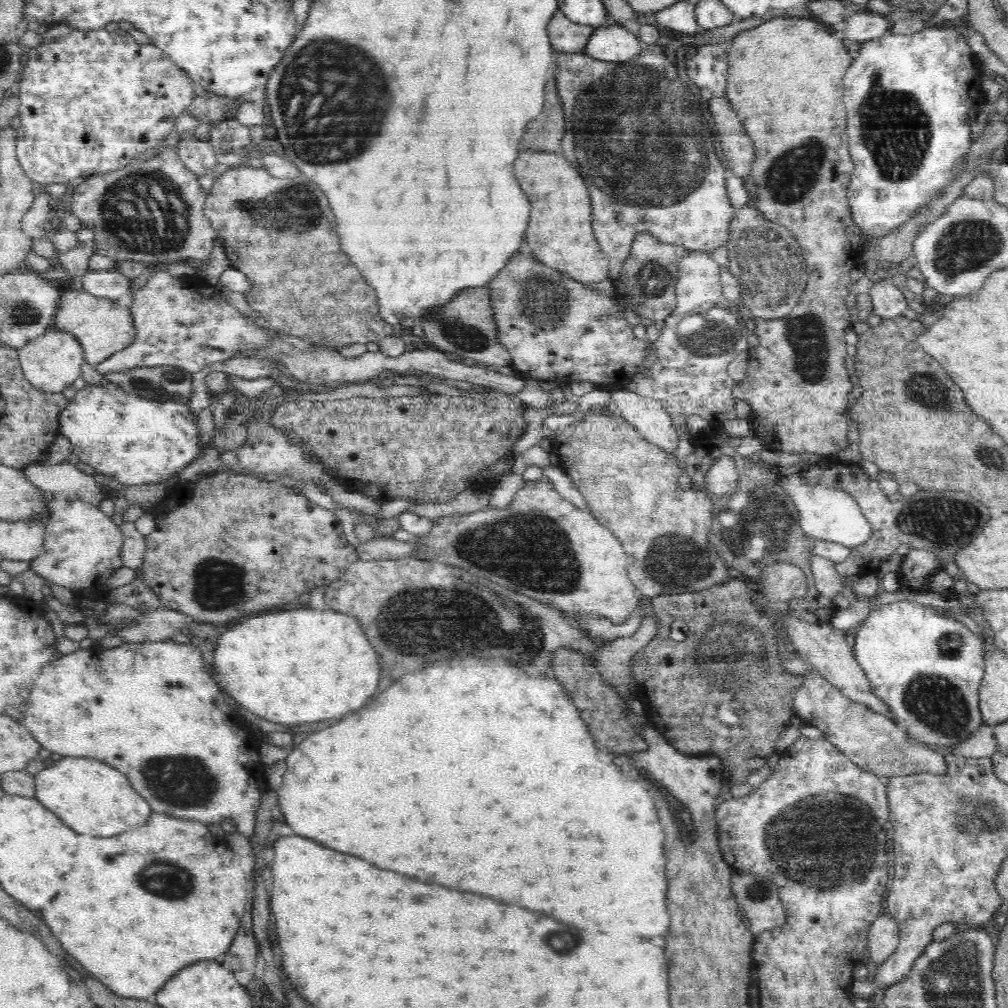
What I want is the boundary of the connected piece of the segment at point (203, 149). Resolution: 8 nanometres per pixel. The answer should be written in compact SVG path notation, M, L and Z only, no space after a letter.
M195 131L184 132L184 138L176 146L177 153L184 166L197 176L213 178L212 170L216 168L216 150L210 141L200 141Z

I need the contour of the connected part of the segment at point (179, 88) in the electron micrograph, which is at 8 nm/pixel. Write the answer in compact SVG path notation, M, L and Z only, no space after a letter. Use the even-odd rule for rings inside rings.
M72 30L67 35L61 36L48 42L48 44L40 44L36 48L30 48L25 54L24 65L19 87L20 106L18 109L18 120L20 127L17 129L16 135L16 154L24 169L24 172L34 181L40 184L64 184L71 180L87 179L90 176L98 176L106 174L106 172L114 172L120 170L128 164L135 163L138 160L144 160L149 155L156 154L160 148L163 148L165 138L171 132L175 132L176 119L188 114L187 108L192 104L194 98L193 80L188 73L174 65L174 62L164 54L160 48L151 44L139 44L136 40L126 33L120 36L115 32L106 32L100 30Z

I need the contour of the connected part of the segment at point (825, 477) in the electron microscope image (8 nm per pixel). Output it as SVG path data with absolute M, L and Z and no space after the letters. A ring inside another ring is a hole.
M842 462L842 464L838 464L838 466L834 464L834 466L824 466L824 468L820 468L820 466L814 464L805 468L805 472L804 481L806 485L824 485L826 487L832 487L832 489L843 489L846 493L850 494L852 498L856 499L862 514L871 525L873 531L871 538L862 545L850 548L846 560L835 563L835 569L838 574L844 578L846 578L846 576L862 577L873 574L880 567L880 564L889 560L894 552L896 552L896 548L900 548L902 544L908 544L911 548L915 549L928 549L931 552L940 550L940 552L955 555L966 545L972 543L972 540L982 532L982 528L986 526L988 520L991 520L988 507L974 500L974 498L964 492L952 492L950 489L945 490L945 492L940 492L940 490L936 489L918 489L915 496L908 498L900 497L896 503L890 502L889 496L880 488L878 480L874 481L868 479L858 463L846 464Z

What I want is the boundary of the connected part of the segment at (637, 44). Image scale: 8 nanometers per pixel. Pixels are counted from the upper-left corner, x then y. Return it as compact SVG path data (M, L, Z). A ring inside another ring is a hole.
M613 24L593 32L584 54L604 62L623 63L644 53L648 45L623 25Z

